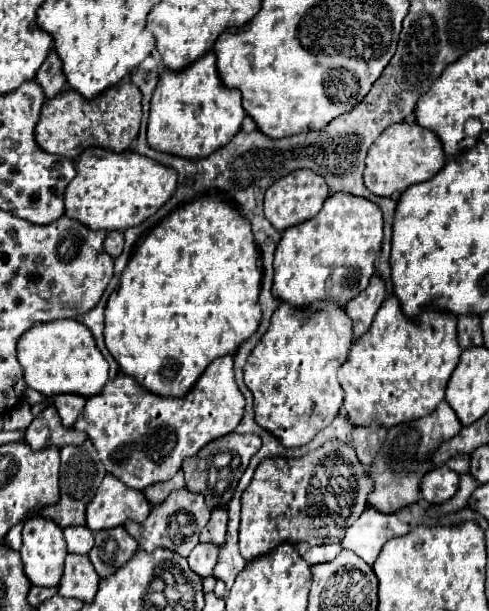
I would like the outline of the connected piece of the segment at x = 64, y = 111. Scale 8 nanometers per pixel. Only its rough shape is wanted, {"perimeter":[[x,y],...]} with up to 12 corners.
{"perimeter":[[69,88],[43,104],[35,140],[75,160],[87,146],[127,150],[141,90],[91,100]]}

